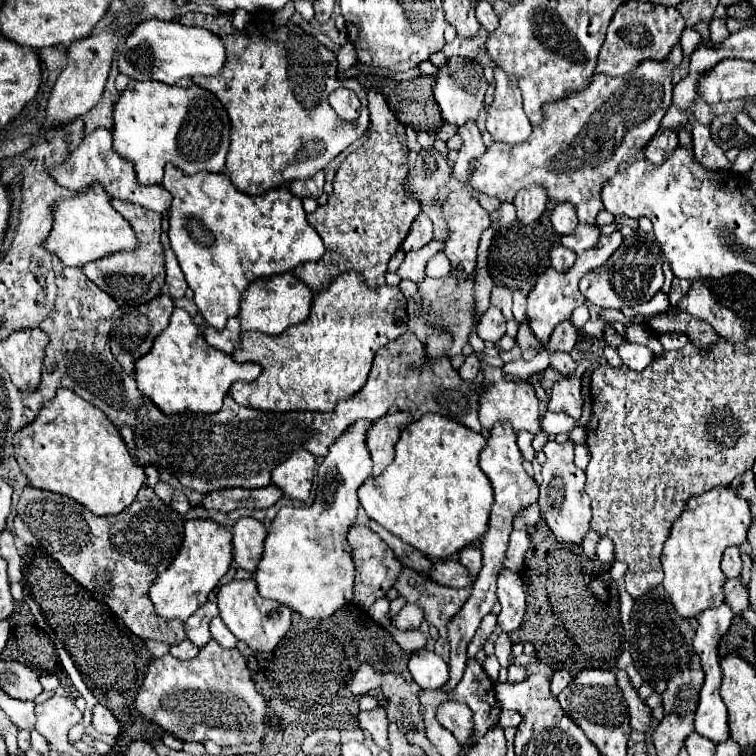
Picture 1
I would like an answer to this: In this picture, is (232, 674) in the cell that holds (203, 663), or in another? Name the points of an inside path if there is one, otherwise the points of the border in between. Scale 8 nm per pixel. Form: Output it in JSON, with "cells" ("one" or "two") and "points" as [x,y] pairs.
{"cells":"one","points":[[221,681]]}

